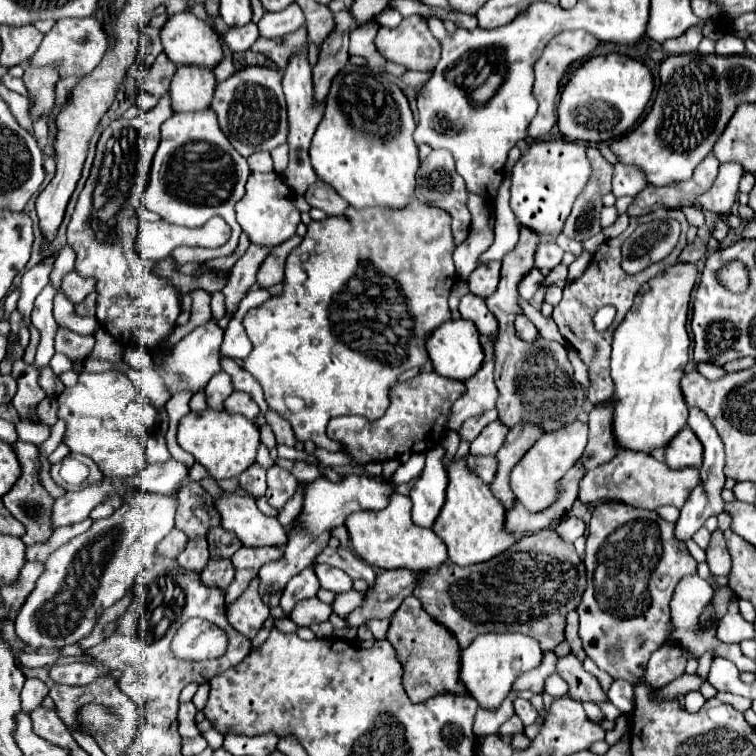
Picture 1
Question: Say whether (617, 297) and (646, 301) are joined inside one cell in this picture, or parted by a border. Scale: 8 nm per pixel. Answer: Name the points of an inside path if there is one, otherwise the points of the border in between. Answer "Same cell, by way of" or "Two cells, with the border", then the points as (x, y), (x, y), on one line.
Two cells, with the border (613, 337), (615, 328), (625, 319), (627, 312), (633, 306), (638, 291), (647, 282), (650, 282), (653, 278), (669, 269)

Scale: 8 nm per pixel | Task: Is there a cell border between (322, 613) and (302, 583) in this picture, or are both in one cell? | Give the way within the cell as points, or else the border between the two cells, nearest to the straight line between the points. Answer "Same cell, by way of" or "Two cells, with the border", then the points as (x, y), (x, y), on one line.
Two cells, with the border (288, 616), (290, 614), (290, 611), (295, 607), (295, 604), (297, 604), (297, 602), (317, 597)

